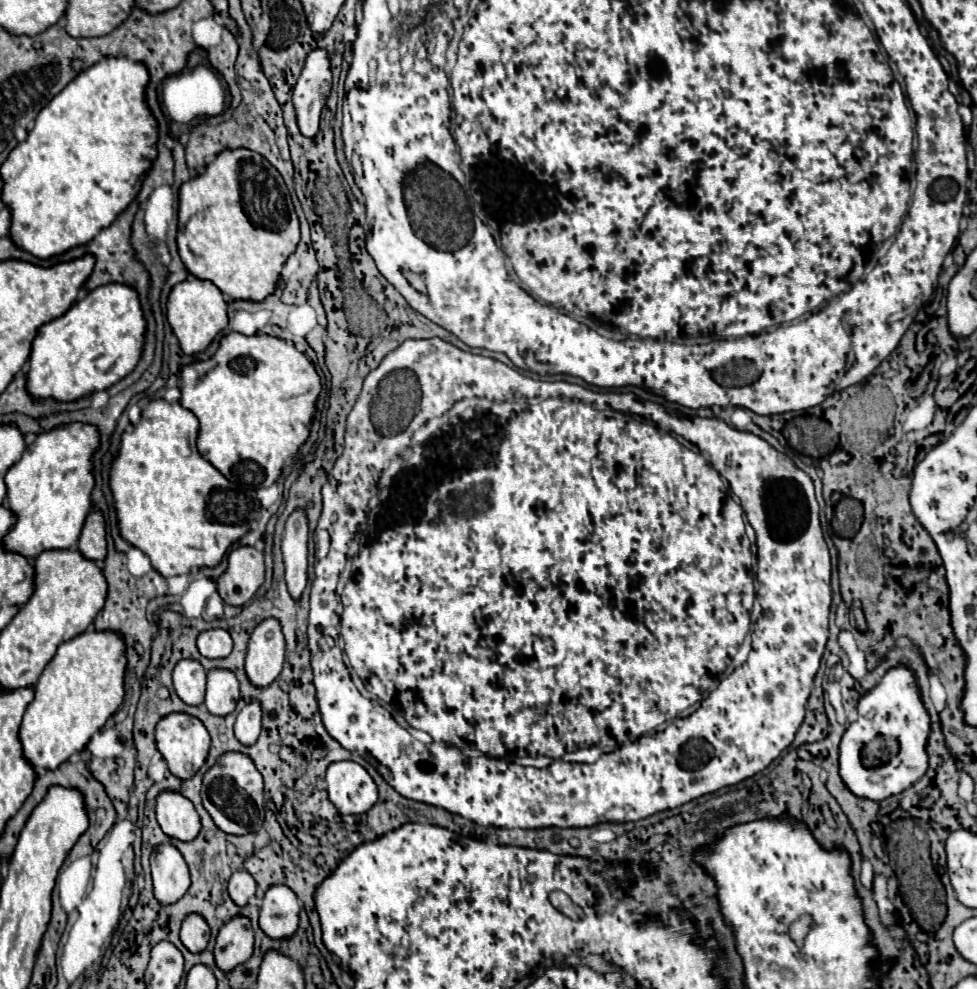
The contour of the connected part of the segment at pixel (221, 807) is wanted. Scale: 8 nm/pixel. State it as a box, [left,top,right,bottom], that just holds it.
[202,752,264,834]

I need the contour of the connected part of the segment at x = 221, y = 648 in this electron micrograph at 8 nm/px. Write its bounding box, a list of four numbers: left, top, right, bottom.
[198,630,232,658]

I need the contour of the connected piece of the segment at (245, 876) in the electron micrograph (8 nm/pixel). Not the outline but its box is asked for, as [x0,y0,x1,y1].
[228,870,256,906]

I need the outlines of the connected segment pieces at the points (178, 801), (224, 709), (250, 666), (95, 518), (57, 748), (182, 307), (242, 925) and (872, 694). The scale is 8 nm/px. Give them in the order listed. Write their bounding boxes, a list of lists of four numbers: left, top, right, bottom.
[[156,790,200,842],[204,668,238,716],[246,618,284,686],[78,510,106,560],[18,630,124,770],[166,278,228,356],[214,916,254,972],[840,664,930,800]]

